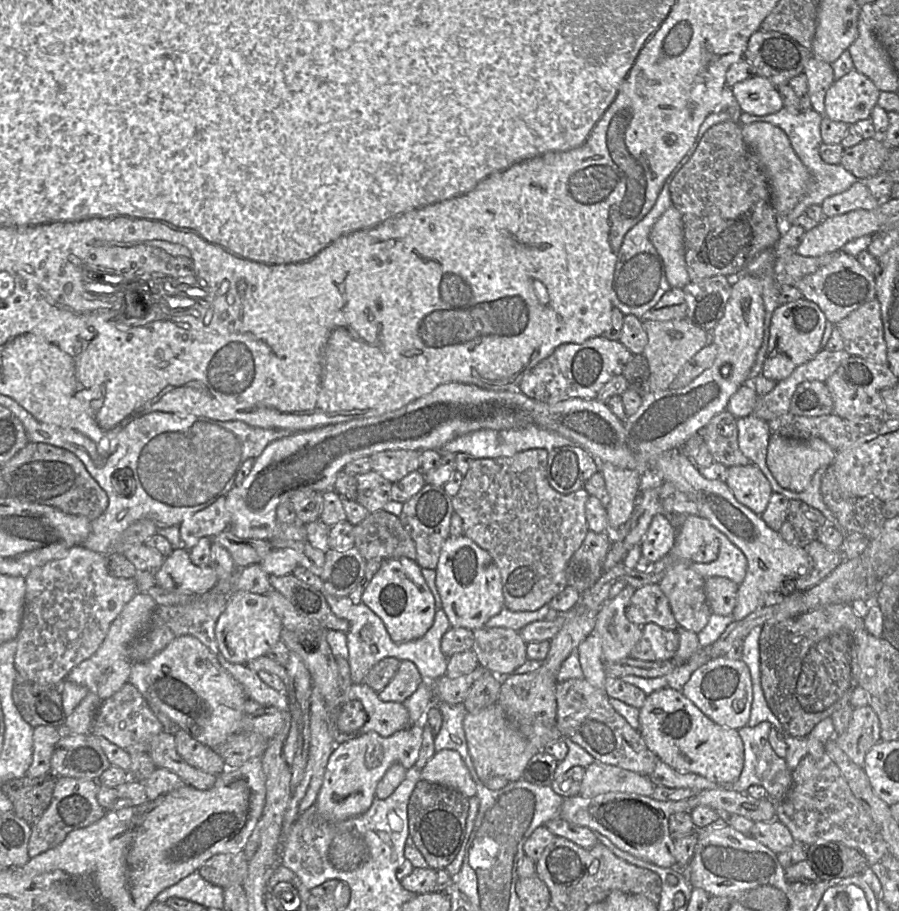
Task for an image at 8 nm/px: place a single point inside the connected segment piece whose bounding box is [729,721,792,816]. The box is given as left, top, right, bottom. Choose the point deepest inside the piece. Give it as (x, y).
(762, 766)

